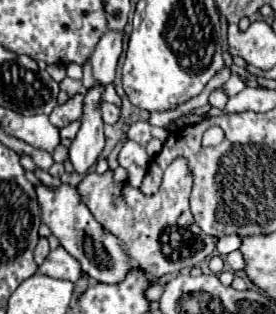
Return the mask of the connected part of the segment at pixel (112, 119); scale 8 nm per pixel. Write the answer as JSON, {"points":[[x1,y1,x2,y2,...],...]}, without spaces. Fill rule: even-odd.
{"points":[[102,103,102,117,108,125,114,125,120,119,120,109,112,103]]}

